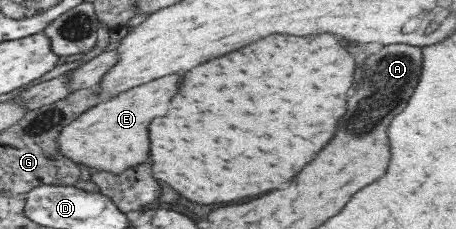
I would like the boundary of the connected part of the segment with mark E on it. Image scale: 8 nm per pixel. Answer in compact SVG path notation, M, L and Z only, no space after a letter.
M173 73L159 77L135 89L129 88L108 100L103 100L79 114L57 135L58 151L76 164L86 165L104 172L119 174L127 167L143 163L149 149L147 125L153 117L161 117L169 111L169 99L179 89L181 75Z

